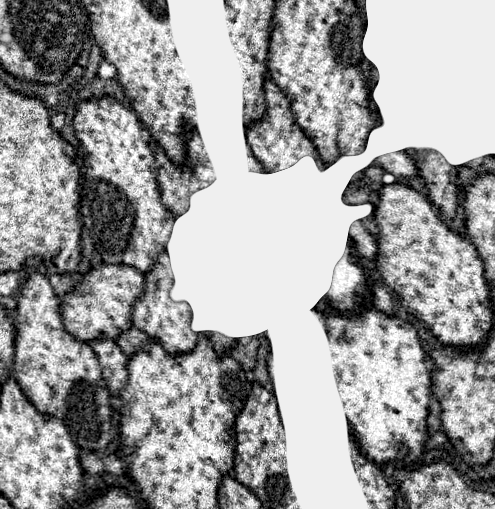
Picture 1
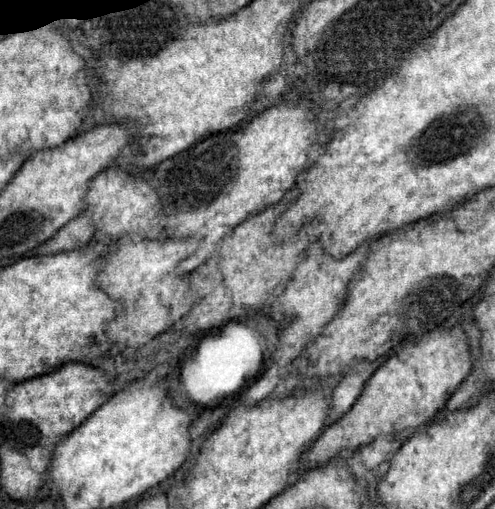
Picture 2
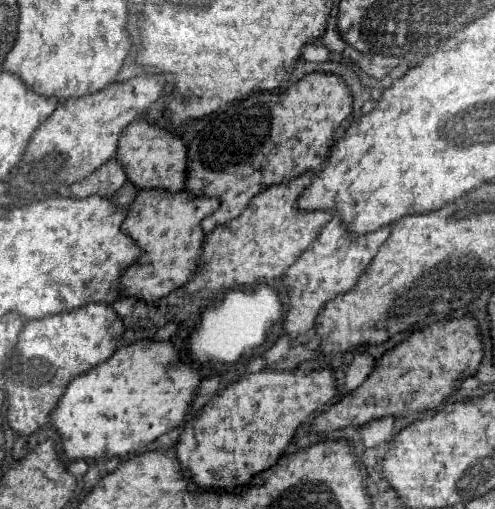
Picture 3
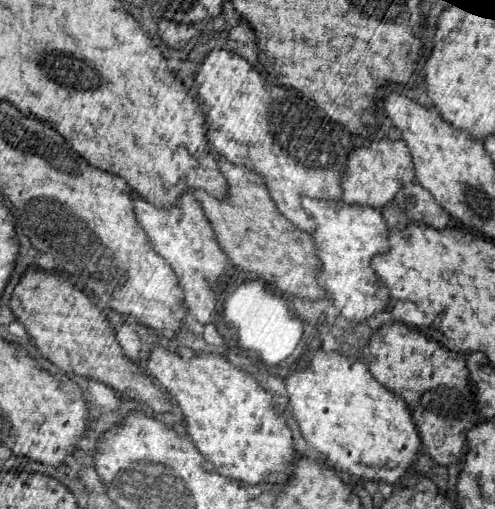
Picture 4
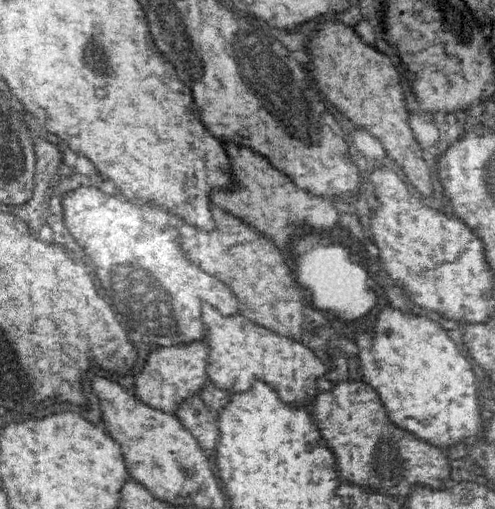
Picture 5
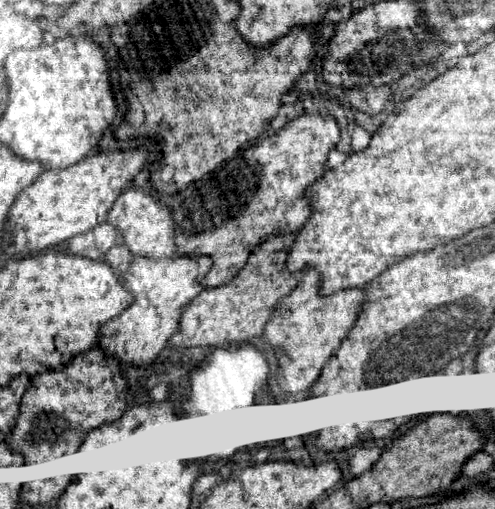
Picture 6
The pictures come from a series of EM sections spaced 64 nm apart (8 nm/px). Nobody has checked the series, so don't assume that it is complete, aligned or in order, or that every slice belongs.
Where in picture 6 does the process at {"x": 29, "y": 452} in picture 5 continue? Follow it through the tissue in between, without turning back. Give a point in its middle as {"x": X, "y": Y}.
{"x": 60, "y": 98}

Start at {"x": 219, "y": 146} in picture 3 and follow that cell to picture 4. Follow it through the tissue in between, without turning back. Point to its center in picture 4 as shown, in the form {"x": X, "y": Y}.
{"x": 257, "y": 124}

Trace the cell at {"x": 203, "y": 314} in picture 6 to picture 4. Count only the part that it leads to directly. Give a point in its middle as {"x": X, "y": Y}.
{"x": 253, "y": 235}

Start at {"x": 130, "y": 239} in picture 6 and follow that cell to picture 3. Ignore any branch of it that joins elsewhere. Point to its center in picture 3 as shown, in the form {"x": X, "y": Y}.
{"x": 152, "y": 158}

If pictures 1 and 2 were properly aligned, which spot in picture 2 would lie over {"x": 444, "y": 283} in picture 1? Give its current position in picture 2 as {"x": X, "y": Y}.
{"x": 248, "y": 465}

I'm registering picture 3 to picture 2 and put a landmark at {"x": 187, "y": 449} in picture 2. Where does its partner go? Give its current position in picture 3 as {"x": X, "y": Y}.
{"x": 200, "y": 402}

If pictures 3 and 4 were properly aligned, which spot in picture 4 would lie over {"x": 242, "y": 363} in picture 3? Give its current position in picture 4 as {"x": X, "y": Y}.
{"x": 238, "y": 349}

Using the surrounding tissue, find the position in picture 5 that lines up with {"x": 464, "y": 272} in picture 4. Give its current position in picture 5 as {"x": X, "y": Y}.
{"x": 256, "y": 464}

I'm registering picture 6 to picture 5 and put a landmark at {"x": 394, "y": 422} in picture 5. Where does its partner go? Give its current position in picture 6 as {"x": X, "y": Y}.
{"x": 90, "y": 436}

